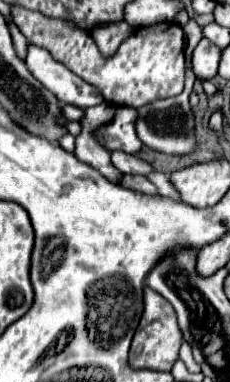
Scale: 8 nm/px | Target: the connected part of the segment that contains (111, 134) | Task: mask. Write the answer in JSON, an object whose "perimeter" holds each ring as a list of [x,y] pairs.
{"perimeter":[[[116,107],[116,113],[112,121],[96,127],[92,135],[108,149],[108,151],[126,151],[126,153],[138,153],[142,147],[142,141],[136,133],[136,121],[138,111],[132,107]]]}

